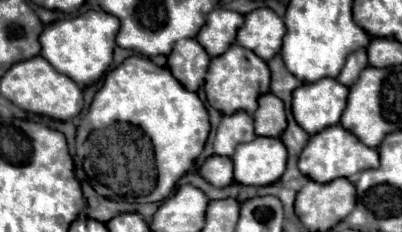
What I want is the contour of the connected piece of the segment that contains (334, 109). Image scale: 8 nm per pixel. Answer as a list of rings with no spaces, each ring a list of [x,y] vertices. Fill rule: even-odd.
[[[336,78],[302,84],[294,92],[292,112],[296,122],[312,136],[326,126],[338,124],[348,100],[348,88]]]

